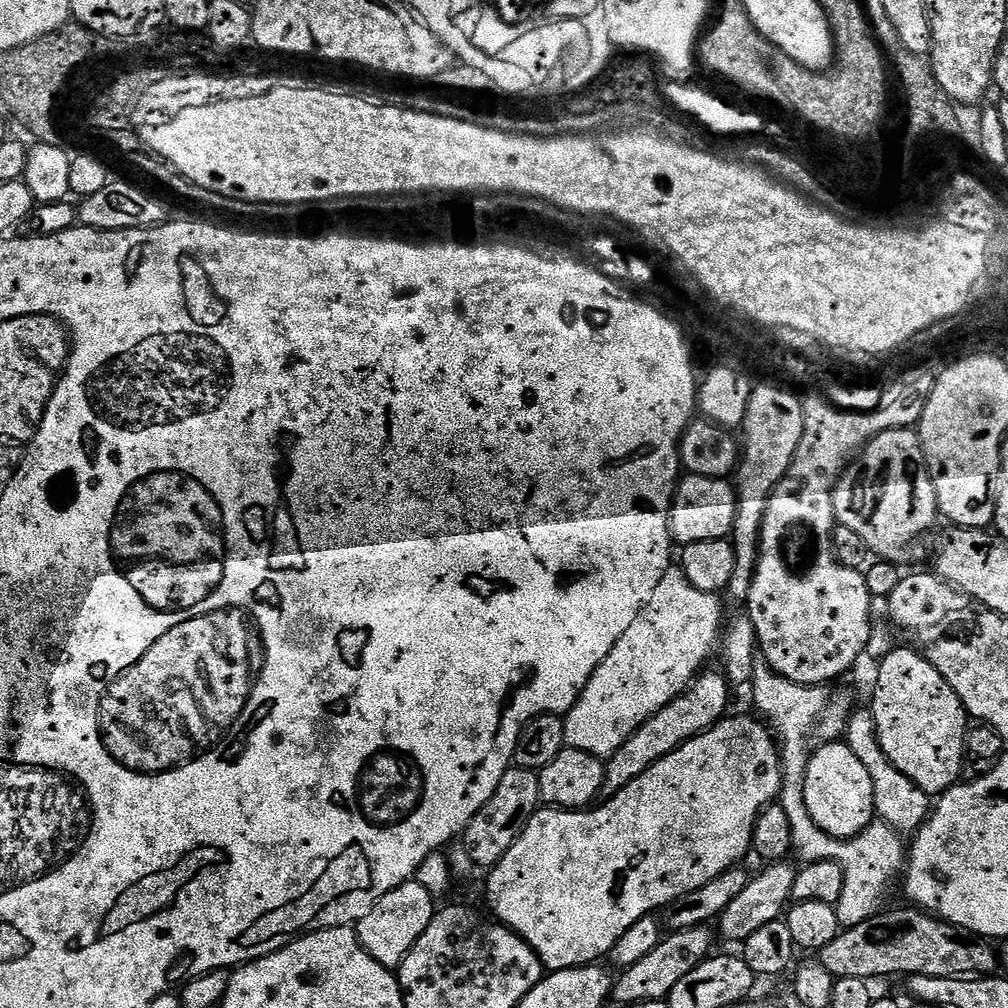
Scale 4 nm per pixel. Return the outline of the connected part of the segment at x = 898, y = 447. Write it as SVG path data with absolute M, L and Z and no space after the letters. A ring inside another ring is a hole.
M901 426L878 434L869 444L865 444L858 459L849 463L832 491L832 505L837 521L843 527L854 530L854 534L858 534L858 538L862 538L868 547L869 553L876 555L877 552L880 555L877 557L884 562L899 561L899 556L938 521L936 491L932 476L928 473L928 464L924 461L924 447L920 444L919 435L911 427Z

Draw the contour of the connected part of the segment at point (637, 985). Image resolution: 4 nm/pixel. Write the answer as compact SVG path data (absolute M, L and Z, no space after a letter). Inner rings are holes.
M701 926L665 935L659 946L650 950L646 958L642 958L642 962L634 962L634 966L623 969L619 973L620 977L615 977L611 999L628 1006L647 1000L667 1000L670 990L674 990L674 986L678 986L678 982L682 982L682 978L686 978L690 970L694 970L703 960L713 955L711 931L713 932L711 927Z

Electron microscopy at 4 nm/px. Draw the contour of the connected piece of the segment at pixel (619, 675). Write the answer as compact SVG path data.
M673 566L669 568L668 573L662 578L662 582L658 582L657 588L654 589L654 595L651 596L650 602L646 602L646 606L638 614L638 618L634 618L630 630L626 630L626 634L622 634L622 638L618 638L618 646L614 646L614 650L610 650L610 654L606 654L606 662L602 662L602 666L598 666L598 670L594 670L594 674L588 679L582 690L582 694L576 699L572 709L564 716L567 747L577 748L586 754L594 754L601 758L612 756L651 716L657 716L674 698L680 696L692 683L695 676L707 665L705 662L708 658L708 650L715 646L720 636L722 628L722 604L720 599L721 597L717 593L700 591L696 587L690 586L686 574L680 567Z

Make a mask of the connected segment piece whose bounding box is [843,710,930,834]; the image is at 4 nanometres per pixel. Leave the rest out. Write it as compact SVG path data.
M853 711L848 717L848 725L844 731L843 739L848 748L854 750L858 762L862 762L862 766L866 766L866 771L870 774L870 782L874 782L876 816L885 820L895 832L901 834L917 832L930 815L930 797L927 792L923 792L917 784L910 782L910 778L906 778L906 774L902 774L888 761L878 742L876 723L871 711Z

